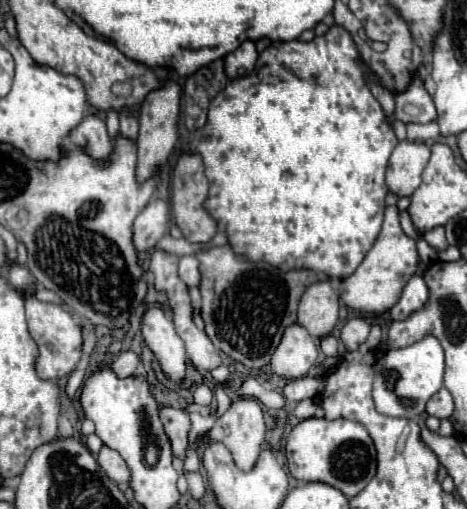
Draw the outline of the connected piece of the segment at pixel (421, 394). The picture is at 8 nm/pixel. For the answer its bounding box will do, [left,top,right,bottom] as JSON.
[372,336,444,420]

